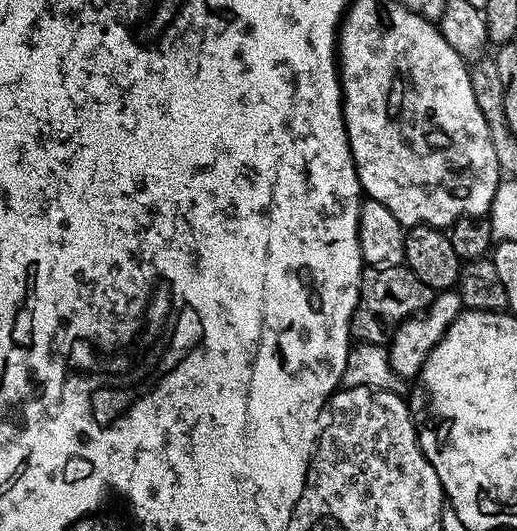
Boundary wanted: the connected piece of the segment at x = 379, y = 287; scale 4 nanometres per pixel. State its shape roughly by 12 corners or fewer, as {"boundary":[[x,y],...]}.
{"boundary":[[406,265],[362,269],[349,321],[358,343],[428,310],[435,291]]}

